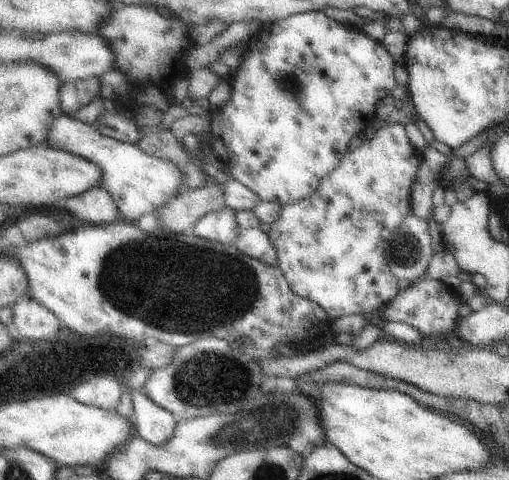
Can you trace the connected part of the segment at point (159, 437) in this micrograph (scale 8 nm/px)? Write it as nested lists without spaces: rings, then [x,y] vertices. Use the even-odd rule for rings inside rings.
[[[130,389],[133,421],[138,435],[154,447],[162,447],[170,441],[178,418],[156,405],[141,389]]]

